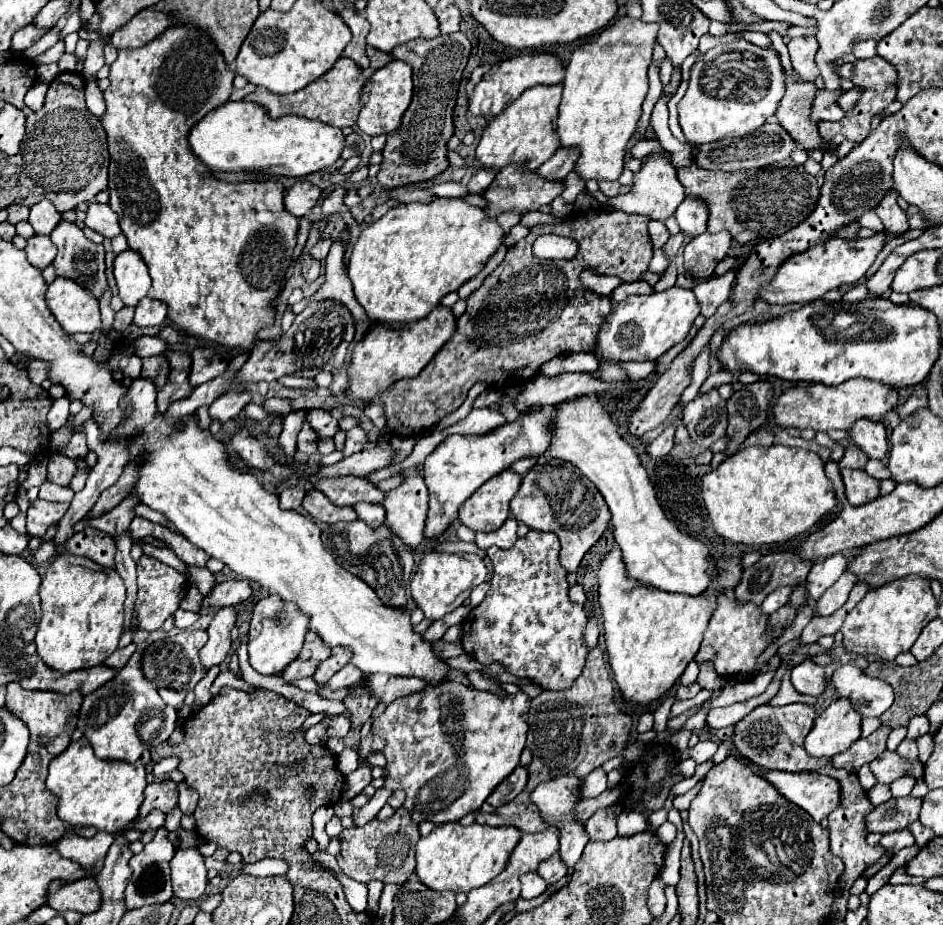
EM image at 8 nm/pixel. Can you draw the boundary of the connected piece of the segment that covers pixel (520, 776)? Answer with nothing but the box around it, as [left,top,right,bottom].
[486,765,528,807]

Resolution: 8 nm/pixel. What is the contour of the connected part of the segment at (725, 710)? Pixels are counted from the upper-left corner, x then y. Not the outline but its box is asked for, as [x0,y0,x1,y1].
[706,679,782,729]

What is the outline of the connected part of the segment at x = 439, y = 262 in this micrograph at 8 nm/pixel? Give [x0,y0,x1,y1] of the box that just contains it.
[348,197,502,323]

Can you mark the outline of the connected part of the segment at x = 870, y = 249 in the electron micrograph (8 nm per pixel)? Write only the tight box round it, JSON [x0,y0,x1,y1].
[760,233,884,305]

